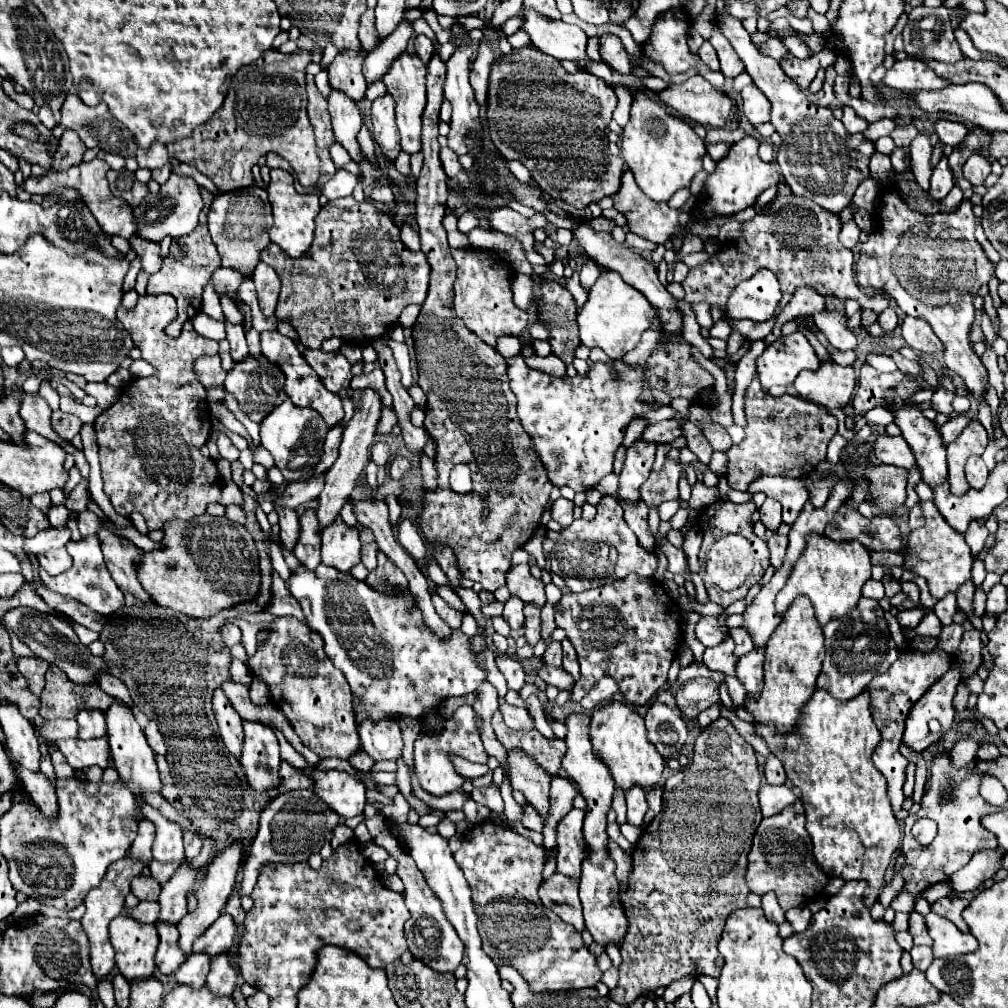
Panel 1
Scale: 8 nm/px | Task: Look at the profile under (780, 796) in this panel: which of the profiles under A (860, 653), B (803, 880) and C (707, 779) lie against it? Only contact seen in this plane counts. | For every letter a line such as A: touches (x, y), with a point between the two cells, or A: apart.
A: apart
B: touches (781, 810)
C: touches (759, 802)

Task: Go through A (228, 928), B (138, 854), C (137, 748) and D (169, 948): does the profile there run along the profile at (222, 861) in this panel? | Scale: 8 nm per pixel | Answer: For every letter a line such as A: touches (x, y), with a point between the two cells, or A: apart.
A: touches (195, 938)
B: apart
C: apart
D: touches (178, 942)

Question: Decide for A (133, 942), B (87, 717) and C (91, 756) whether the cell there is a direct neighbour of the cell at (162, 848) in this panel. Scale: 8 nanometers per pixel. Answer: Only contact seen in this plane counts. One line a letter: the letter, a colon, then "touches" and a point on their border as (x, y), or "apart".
A: apart
B: apart
C: apart

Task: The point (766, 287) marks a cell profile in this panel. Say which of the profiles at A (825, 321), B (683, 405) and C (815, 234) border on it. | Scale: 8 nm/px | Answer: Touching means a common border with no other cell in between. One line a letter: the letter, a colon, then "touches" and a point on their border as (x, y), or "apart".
A: apart
B: apart
C: touches (749, 278)

